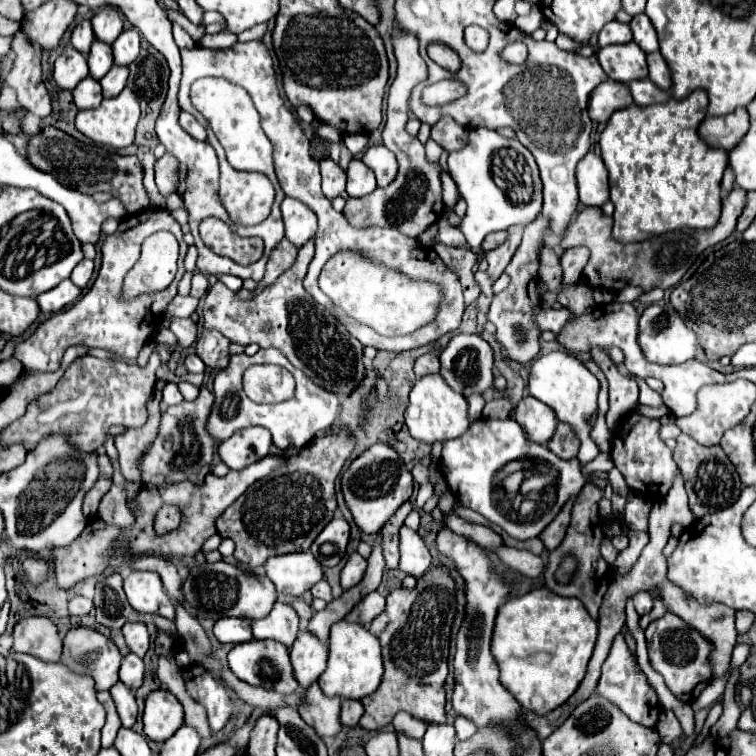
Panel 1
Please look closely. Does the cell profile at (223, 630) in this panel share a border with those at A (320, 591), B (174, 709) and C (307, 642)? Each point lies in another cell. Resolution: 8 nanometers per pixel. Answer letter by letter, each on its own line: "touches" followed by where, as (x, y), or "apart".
A: apart
B: apart
C: apart

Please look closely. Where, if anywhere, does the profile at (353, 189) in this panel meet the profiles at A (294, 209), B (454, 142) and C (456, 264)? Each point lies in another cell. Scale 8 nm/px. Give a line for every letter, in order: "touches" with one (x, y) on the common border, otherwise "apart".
A: apart
B: apart
C: apart

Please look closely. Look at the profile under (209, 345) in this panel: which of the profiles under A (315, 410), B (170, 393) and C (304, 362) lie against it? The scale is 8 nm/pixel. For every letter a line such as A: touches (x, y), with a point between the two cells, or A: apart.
A: touches (227, 365)
B: apart
C: touches (219, 332)

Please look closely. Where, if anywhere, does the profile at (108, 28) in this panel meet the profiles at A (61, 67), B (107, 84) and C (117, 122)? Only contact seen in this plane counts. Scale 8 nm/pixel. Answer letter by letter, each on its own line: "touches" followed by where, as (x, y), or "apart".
A: apart
B: apart
C: apart

